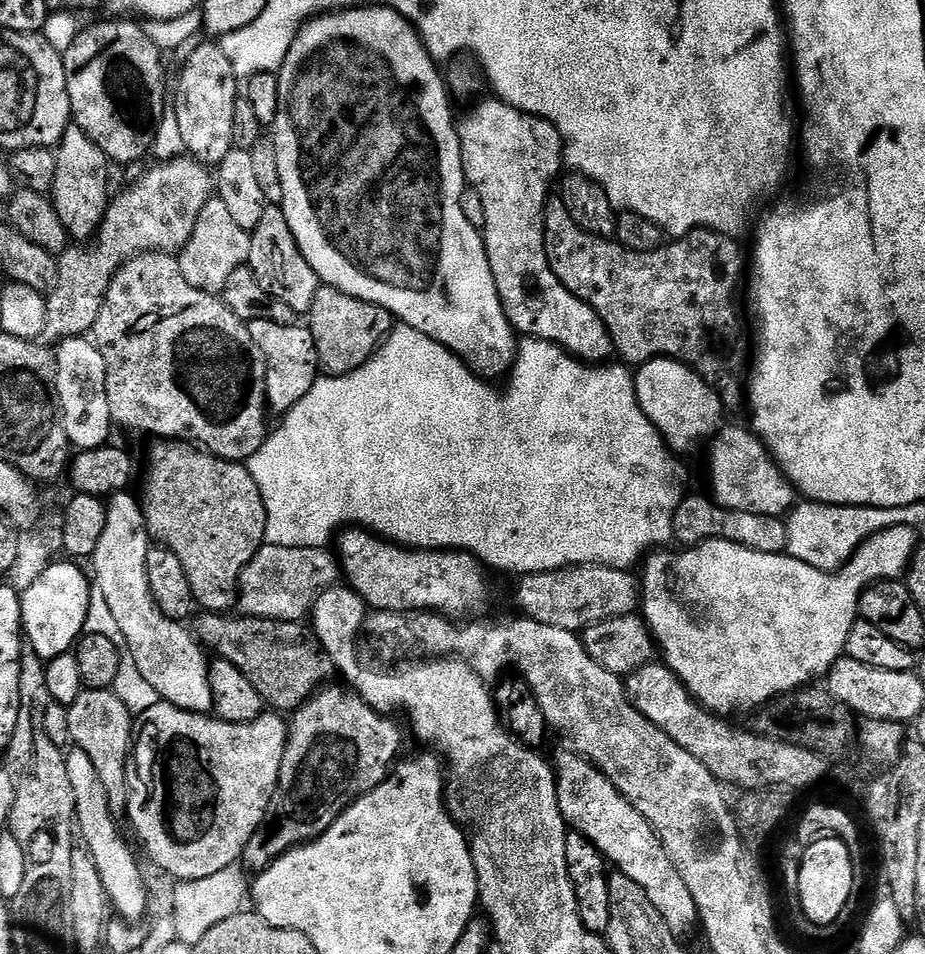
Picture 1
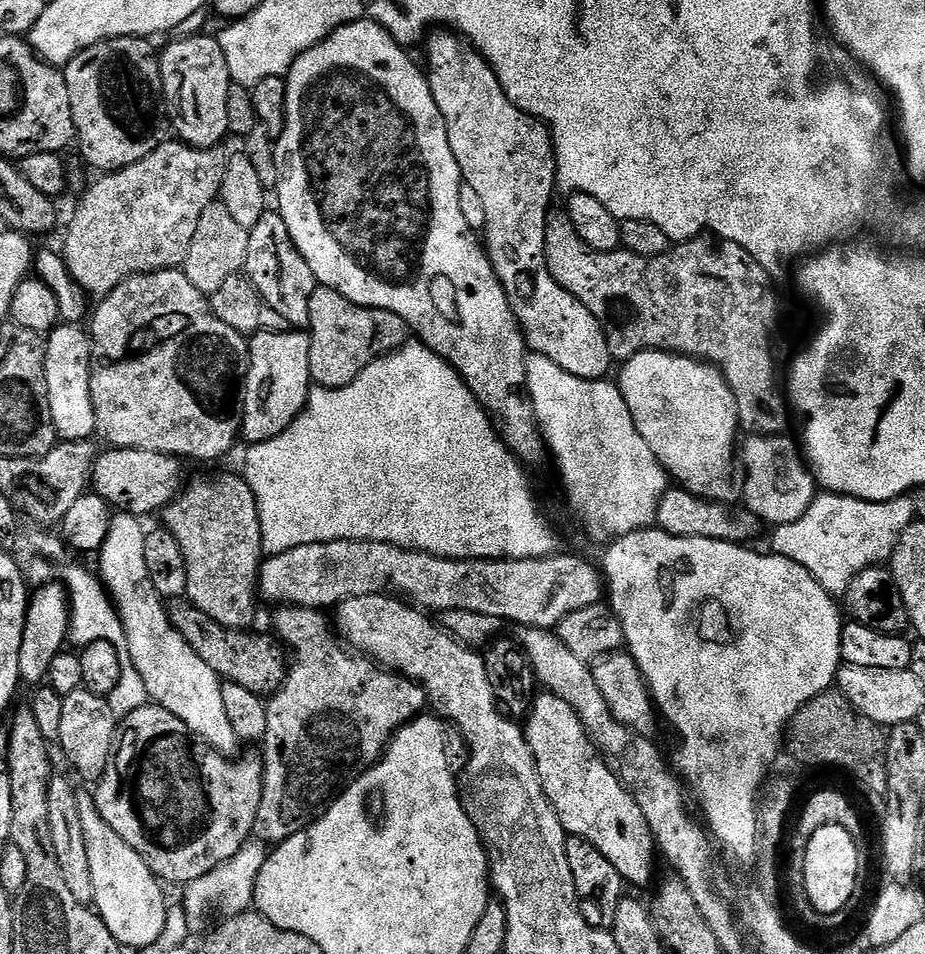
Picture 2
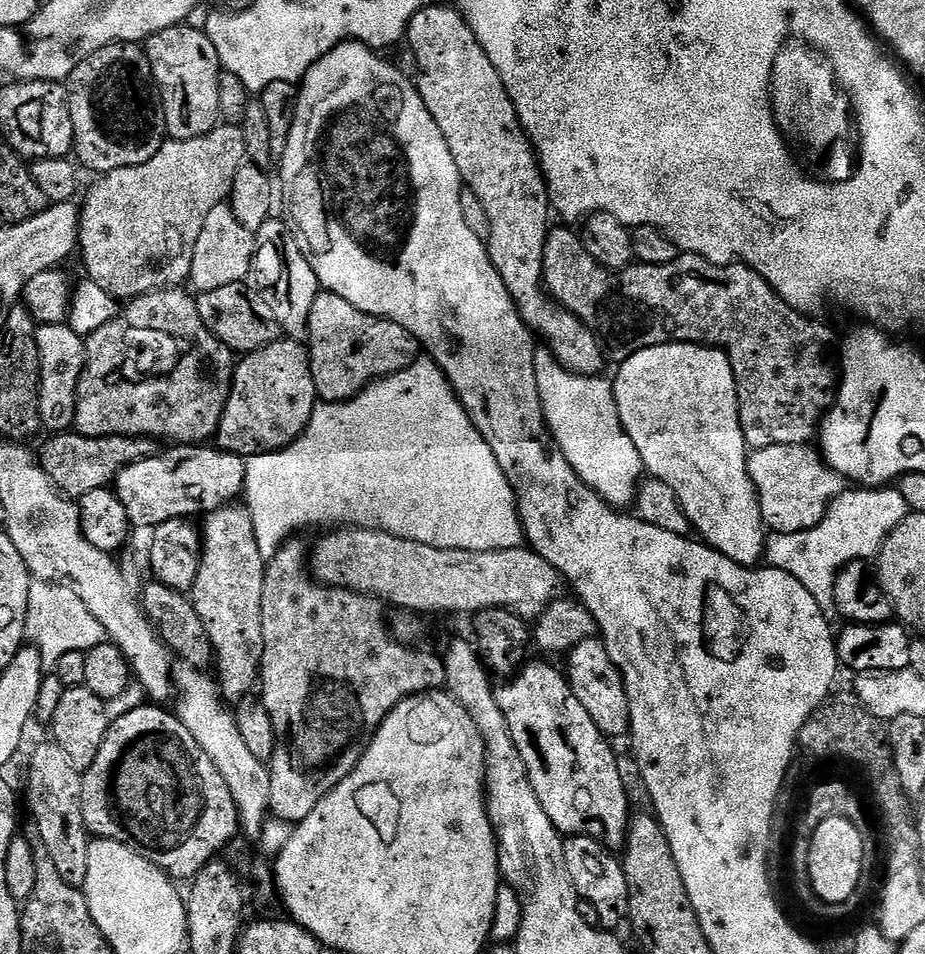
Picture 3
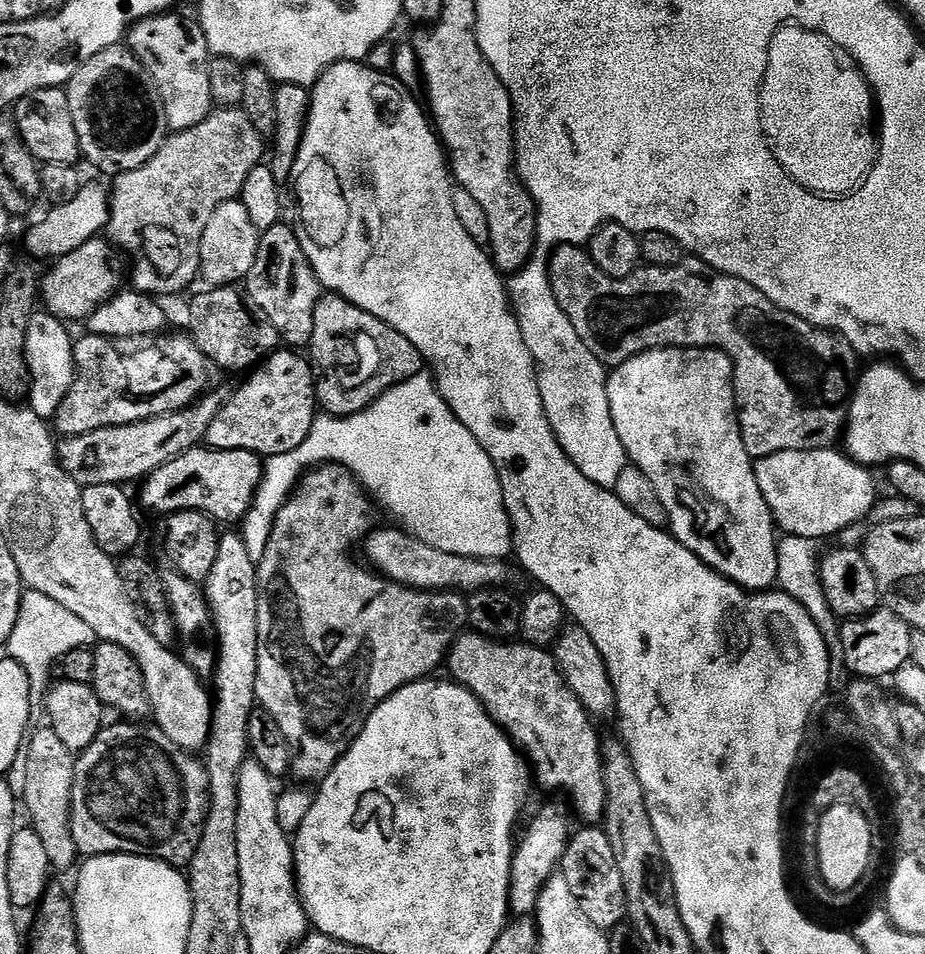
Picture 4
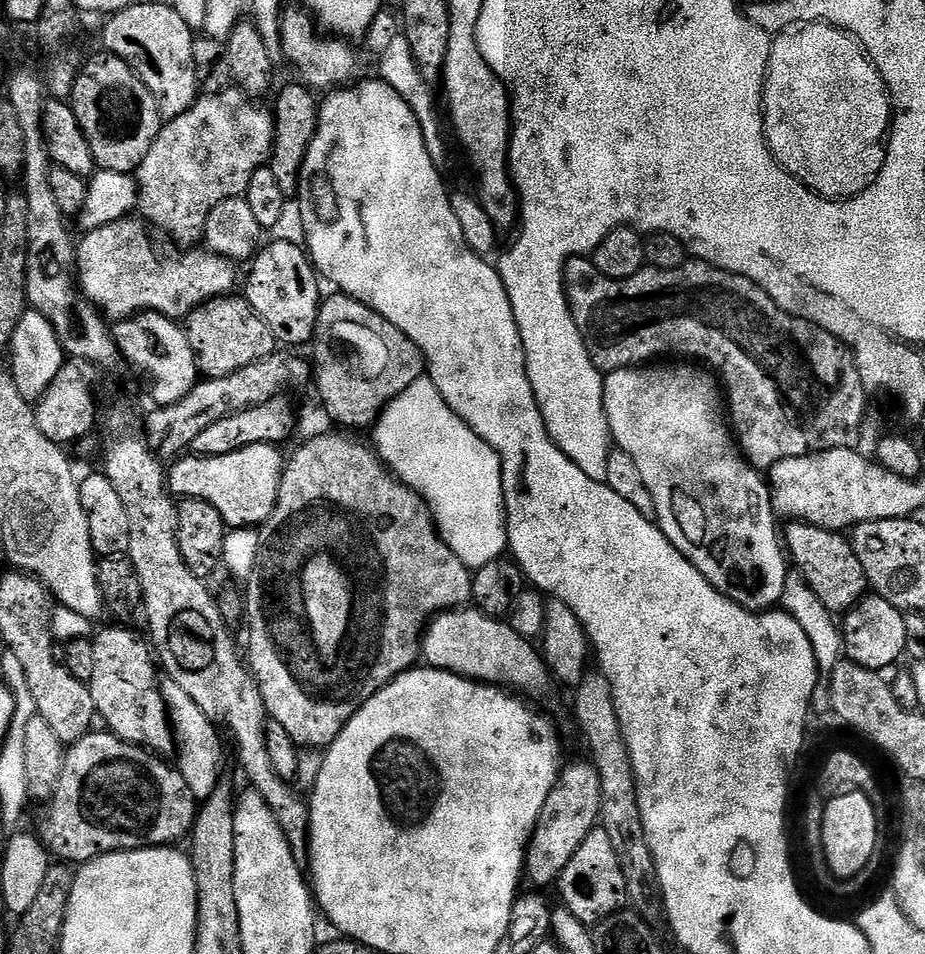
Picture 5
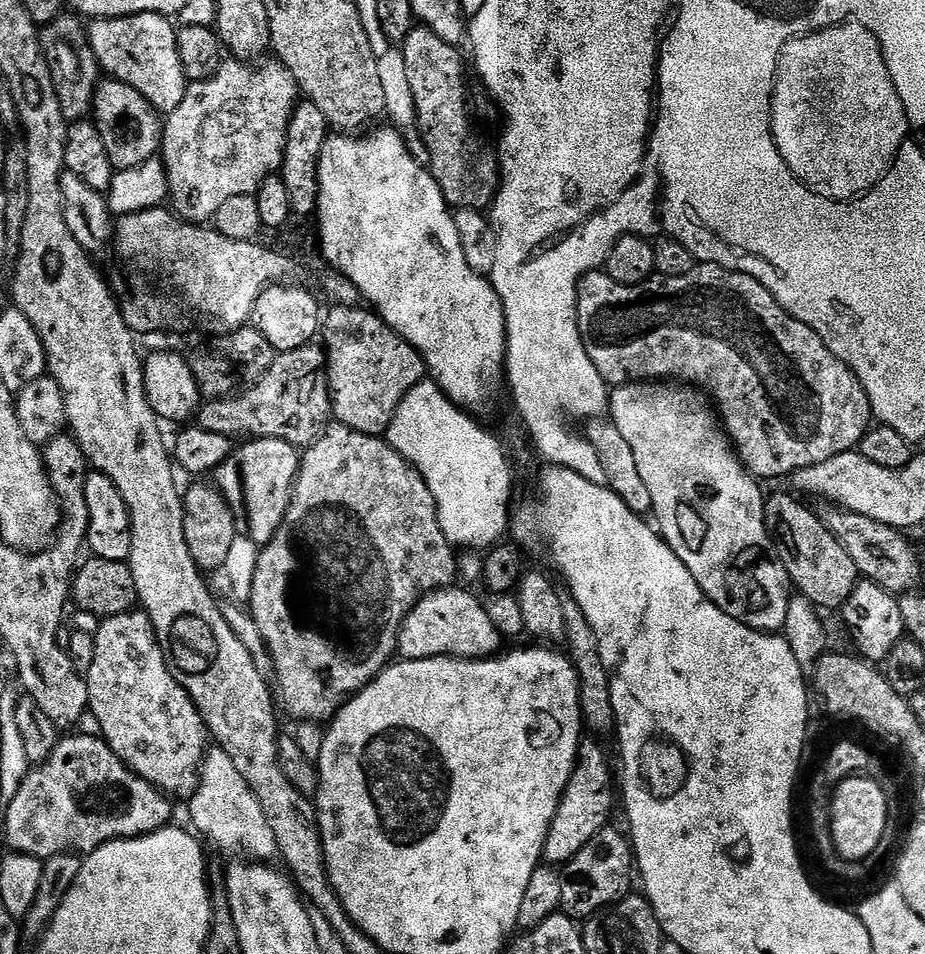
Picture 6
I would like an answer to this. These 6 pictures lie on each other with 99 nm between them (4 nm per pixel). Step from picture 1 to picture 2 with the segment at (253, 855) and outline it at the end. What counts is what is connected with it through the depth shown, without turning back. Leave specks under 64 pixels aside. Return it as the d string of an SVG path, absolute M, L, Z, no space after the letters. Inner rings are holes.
M280 606L275 609L276 612L276 629L275 635L279 643L290 653L290 663L286 668L284 684L275 696L267 701L268 717L266 718L266 734L262 741L262 759L264 762L264 790L262 792L262 806L258 806L258 818L256 819L255 839L263 842L268 846L275 846L286 842L294 834L306 830L312 824L315 824L321 816L327 812L328 807L339 798L340 793L360 777L369 768L374 767L379 762L384 751L392 742L392 737L396 735L397 730L403 728L410 721L415 720L429 707L428 695L422 684L417 684L414 680L407 680L398 672L388 671L369 658L367 655L357 654L349 650L338 639L334 631L334 624L331 619L328 620L323 611L318 608L294 608L291 606Z

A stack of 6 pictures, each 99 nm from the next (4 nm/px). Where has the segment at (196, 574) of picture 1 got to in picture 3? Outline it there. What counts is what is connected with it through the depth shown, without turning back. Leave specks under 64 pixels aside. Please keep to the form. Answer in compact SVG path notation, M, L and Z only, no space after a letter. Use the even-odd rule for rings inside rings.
M247 507L219 508L203 517L198 578L190 599L198 618L202 618L206 626L208 640L212 643L220 694L228 702L245 699L251 693L248 691L258 684L264 653L262 582L265 567Z

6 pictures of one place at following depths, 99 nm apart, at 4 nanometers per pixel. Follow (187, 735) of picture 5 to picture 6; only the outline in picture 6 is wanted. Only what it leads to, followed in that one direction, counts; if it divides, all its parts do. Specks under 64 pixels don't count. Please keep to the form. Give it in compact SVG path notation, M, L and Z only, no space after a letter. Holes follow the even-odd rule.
M218 746L205 755L204 765L200 767L200 781L192 799L187 801L186 808L192 819L191 827L205 841L208 839L218 851L236 852L239 848L245 848L256 855L253 857L257 861L272 862L272 859L277 859L274 830L270 830L270 822L266 822L266 814L262 814L258 798L254 798L254 790L246 786L246 778L242 778L234 762L230 762L230 754Z

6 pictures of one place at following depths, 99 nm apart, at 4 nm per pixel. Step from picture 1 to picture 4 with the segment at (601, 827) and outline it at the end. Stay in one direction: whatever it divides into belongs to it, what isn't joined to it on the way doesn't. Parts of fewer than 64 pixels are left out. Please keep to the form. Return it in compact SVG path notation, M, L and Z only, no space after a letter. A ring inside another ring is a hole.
M468 630L457 635L452 651L446 657L447 668L452 675L449 677L455 683L470 689L481 705L487 708L489 716L512 737L513 744L517 745L526 757L535 783L549 788L552 792L565 792L571 811L575 815L577 812L584 819L585 825L599 825L606 810L602 736L596 733L593 717L583 708L574 690L564 681L563 674L556 665L555 655L532 644L490 640L478 632Z

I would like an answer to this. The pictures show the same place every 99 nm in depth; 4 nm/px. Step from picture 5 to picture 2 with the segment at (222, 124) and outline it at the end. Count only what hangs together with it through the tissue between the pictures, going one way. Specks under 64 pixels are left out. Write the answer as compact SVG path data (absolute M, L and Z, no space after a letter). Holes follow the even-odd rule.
M183 142L172 143L160 144L154 154L142 158L142 162L134 162L134 166L101 175L100 181L77 206L64 236L62 255L74 282L78 282L89 297L108 296L134 275L161 272L167 268L179 269L186 254L190 254L190 241L194 238L194 230L198 230L202 210L217 203L229 153L220 152L224 150L219 147L191 148Z

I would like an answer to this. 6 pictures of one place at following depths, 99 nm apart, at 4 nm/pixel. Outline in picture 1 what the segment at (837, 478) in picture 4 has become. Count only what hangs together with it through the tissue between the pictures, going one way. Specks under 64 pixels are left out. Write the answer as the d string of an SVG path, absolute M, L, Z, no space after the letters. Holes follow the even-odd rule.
M727 424L711 437L707 445L711 499L726 510L742 510L742 514L783 517L792 512L798 493L788 481L788 475L776 464L776 459L763 440L747 427L744 429L736 424Z

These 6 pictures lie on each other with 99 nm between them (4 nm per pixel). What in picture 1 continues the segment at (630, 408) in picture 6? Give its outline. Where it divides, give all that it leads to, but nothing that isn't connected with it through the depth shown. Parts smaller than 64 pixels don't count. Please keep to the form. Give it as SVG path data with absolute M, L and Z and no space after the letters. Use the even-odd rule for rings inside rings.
M661 358L646 362L635 369L634 379L638 402L646 418L650 418L673 453L681 454L700 443L703 445L721 427L720 415L725 415L726 409L719 394L694 369L679 360Z

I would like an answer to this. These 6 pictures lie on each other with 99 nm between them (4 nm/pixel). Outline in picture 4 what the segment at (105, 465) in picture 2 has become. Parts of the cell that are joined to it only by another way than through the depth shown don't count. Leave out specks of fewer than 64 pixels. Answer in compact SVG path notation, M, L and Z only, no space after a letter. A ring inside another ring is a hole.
M197 446L195 448L191 448L189 450L189 452L182 453L182 455L179 456L178 458L174 458L170 462L166 462L166 466L162 466L158 470L154 470L152 473L150 473L150 475L148 475L147 478L143 481L142 487L144 487L144 489L142 489L140 492L140 500L141 501L139 500L139 503L142 505L142 508L143 508L142 503L144 503L144 508L148 512L161 512L161 514L162 514L161 517L164 517L164 518L171 516L173 512L185 512L186 510L194 510L195 512L205 512L205 514L207 514L207 516L211 516L212 519L217 522L223 522L223 520L236 520L236 522L240 522L240 521L243 521L244 515L247 512L249 512L250 509L252 508L252 500L256 497L256 491L258 490L258 486L260 485L260 479L263 477L264 477L264 466L263 466L261 457L256 456L252 452L247 452L246 450L226 450L225 452L218 452L214 448L209 448L207 446Z

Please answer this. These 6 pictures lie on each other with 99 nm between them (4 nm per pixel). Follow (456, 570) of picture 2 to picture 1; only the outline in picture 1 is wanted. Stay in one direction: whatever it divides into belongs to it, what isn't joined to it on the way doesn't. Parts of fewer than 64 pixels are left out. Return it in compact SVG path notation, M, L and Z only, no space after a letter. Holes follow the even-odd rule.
M265 543L240 575L238 608L243 615L254 618L300 622L311 613L320 593L335 585L341 576L337 557L324 548L291 548ZM575 564L557 572L524 574L516 588L516 604L529 620L542 622L542 626L562 626L562 630L580 634L598 622L631 616L637 611L642 593L637 577L632 575L631 571L601 564Z

